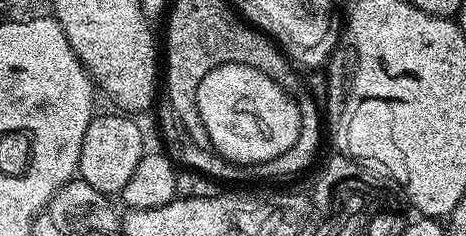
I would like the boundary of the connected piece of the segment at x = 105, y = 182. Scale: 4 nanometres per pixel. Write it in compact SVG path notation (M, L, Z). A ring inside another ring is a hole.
M121 112L116 113L98 113L91 120L91 124L87 124L77 165L77 174L84 182L110 196L120 195L127 180L131 180L131 172L135 172L139 160L147 152L145 138L141 135L140 128L129 119L132 117Z

